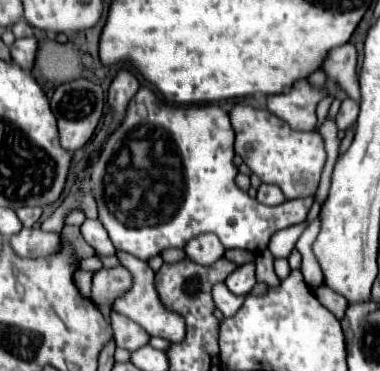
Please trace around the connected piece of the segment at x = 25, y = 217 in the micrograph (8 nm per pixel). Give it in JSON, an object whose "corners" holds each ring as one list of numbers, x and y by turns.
{"corners":[[34,206,34,208,20,208,16,214,18,214,20,222,22,222,26,228,30,228,30,226,34,226,34,224,38,222,38,218,40,218,40,214,42,214,42,208,40,208,40,206]]}

